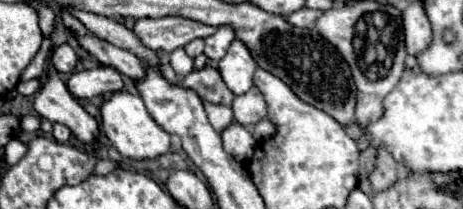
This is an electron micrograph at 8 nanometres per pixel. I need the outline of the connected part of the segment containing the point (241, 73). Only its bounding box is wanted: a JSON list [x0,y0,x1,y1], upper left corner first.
[219,40,257,94]

